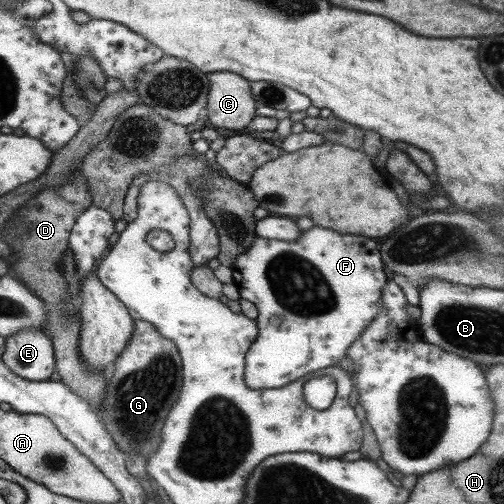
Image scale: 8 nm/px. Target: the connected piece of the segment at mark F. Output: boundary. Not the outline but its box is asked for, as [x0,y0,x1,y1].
[229,226,389,389]

